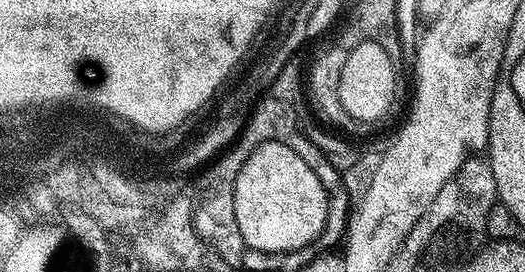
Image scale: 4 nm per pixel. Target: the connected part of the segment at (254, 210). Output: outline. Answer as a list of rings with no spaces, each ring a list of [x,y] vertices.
[[[288,141],[259,144],[233,184],[235,220],[250,250],[299,252],[308,242],[322,237],[331,200],[325,196],[320,176],[289,146]]]

